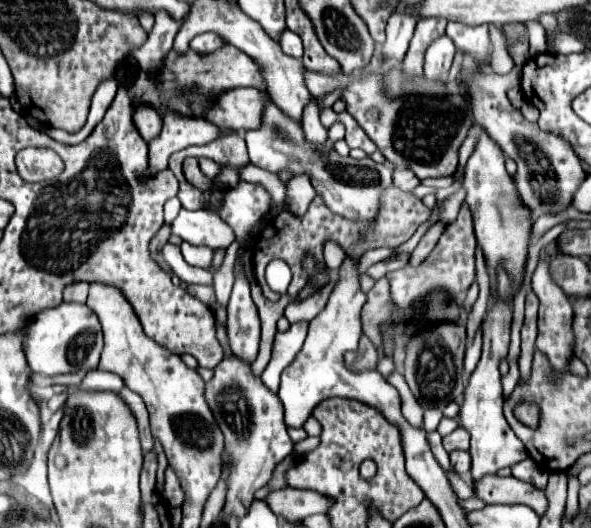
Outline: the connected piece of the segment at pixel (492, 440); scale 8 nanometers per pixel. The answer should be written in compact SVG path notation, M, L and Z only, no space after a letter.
M495 304L491 312L483 320L483 354L475 368L475 372L469 378L469 384L465 388L465 398L459 410L459 424L471 434L471 474L473 482L479 482L485 474L497 474L499 468L517 464L521 458L527 456L521 440L511 432L511 426L507 424L503 416L503 390L501 390L501 374L499 374L499 360L507 356L509 348L509 328L503 328L511 320L511 308L507 304Z

